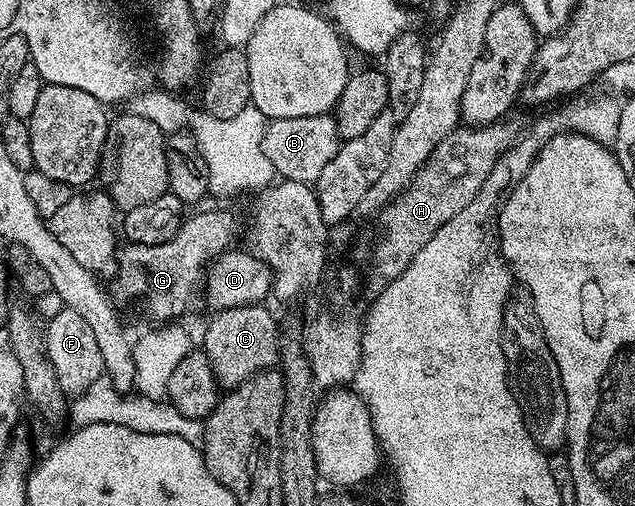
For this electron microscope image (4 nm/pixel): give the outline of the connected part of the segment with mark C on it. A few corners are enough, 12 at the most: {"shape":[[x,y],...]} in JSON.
{"shape":[[264,305],[208,319],[215,376],[233,383],[268,365],[279,325]]}

